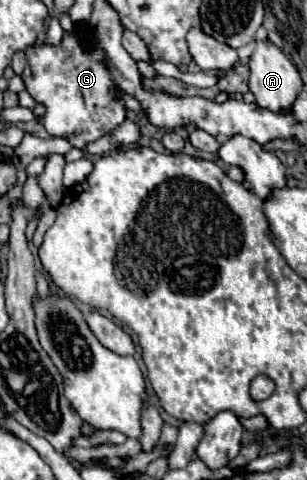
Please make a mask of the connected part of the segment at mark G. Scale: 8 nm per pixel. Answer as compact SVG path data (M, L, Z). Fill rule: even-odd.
M74 31L72 35L64 33L64 39L58 47L40 43L28 47L28 63L22 73L22 79L34 101L46 105L46 115L42 119L46 131L52 137L64 137L70 141L72 147L86 151L88 143L100 139L124 121L126 109L122 101L116 99L120 87L114 83L108 69L102 65L104 55L96 49L84 51L80 39L82 31Z

